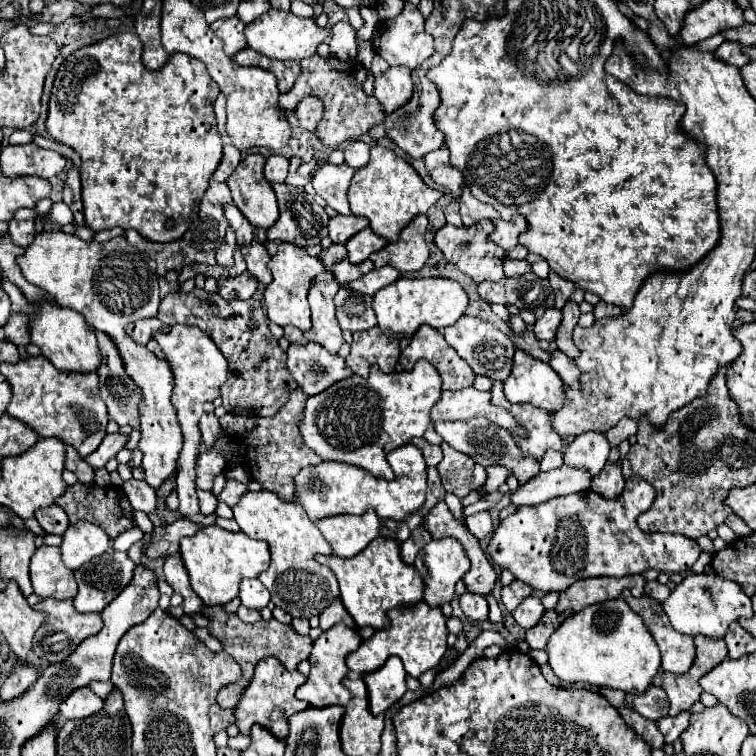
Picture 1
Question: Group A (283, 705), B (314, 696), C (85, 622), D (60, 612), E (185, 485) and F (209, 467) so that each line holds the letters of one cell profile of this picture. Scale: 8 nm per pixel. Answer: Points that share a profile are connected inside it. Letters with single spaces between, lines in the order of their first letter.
A
B
C D
E
F

